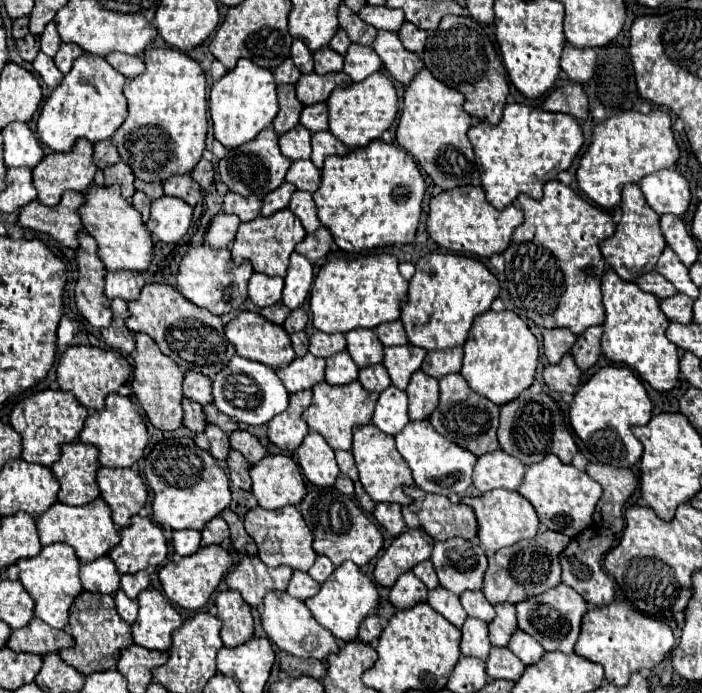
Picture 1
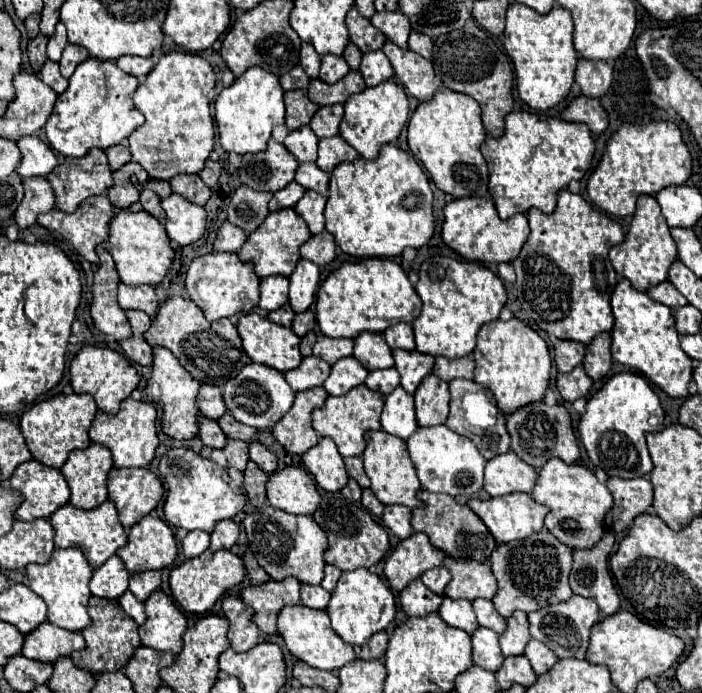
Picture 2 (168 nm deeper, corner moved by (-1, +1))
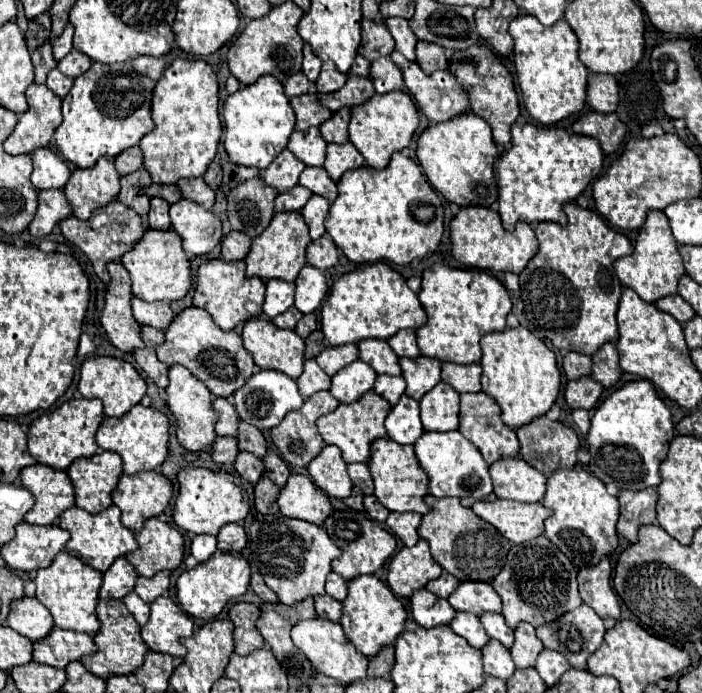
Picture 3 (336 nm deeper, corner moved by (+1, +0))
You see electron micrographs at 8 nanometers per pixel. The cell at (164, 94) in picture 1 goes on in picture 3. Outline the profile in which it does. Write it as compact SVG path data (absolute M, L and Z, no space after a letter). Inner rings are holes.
M177 57L155 83L153 89L153 107L151 117L155 129L141 137L143 167L149 171L153 183L177 183L181 177L201 177L207 165L217 153L221 139L221 121L219 121L219 83L203 59L181 59ZM169 85L189 85L175 87L179 89L177 97L169 97Z

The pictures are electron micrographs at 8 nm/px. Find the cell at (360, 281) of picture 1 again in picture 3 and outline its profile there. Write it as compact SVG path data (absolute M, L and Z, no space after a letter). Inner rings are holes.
M387 263L363 265L343 273L331 287L321 307L321 331L331 345L359 343L361 339L389 339L399 329L419 329L425 325L425 309L405 279Z

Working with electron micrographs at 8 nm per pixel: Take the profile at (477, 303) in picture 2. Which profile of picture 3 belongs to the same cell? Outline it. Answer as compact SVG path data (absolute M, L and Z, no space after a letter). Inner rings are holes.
M441 263L423 271L419 301L427 311L427 323L415 331L421 355L461 365L481 359L479 339L485 333L503 331L505 317L511 311L509 293L493 275L477 269L453 269Z

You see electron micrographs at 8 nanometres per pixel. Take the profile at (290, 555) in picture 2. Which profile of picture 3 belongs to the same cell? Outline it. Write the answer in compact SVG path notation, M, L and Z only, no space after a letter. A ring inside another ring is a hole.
M263 515L261 519L255 519L249 527L249 549L267 587L271 587L285 605L293 605L305 597L323 595L331 561L341 555L341 549L329 539L323 527L285 515Z

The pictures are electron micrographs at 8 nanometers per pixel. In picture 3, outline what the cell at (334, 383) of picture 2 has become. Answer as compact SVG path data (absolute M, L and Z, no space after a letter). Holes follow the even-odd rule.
M353 361L331 377L331 395L341 403L353 403L363 393L373 389L377 373L363 361Z

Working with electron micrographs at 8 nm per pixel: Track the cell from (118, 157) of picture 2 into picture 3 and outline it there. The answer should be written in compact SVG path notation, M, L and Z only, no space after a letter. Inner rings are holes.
M135 145L135 147L129 147L127 151L123 151L121 155L117 155L117 157L115 157L115 167L117 167L117 173L119 173L119 175L133 173L133 171L141 169L141 167L143 167L141 149Z

